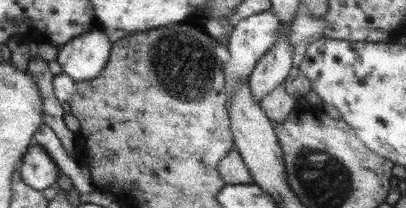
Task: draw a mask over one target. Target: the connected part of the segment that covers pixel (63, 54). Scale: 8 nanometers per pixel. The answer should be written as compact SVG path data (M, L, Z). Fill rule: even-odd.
M95 26L88 33L74 37L58 49L56 61L63 73L76 82L88 82L99 77L111 55L110 32Z

